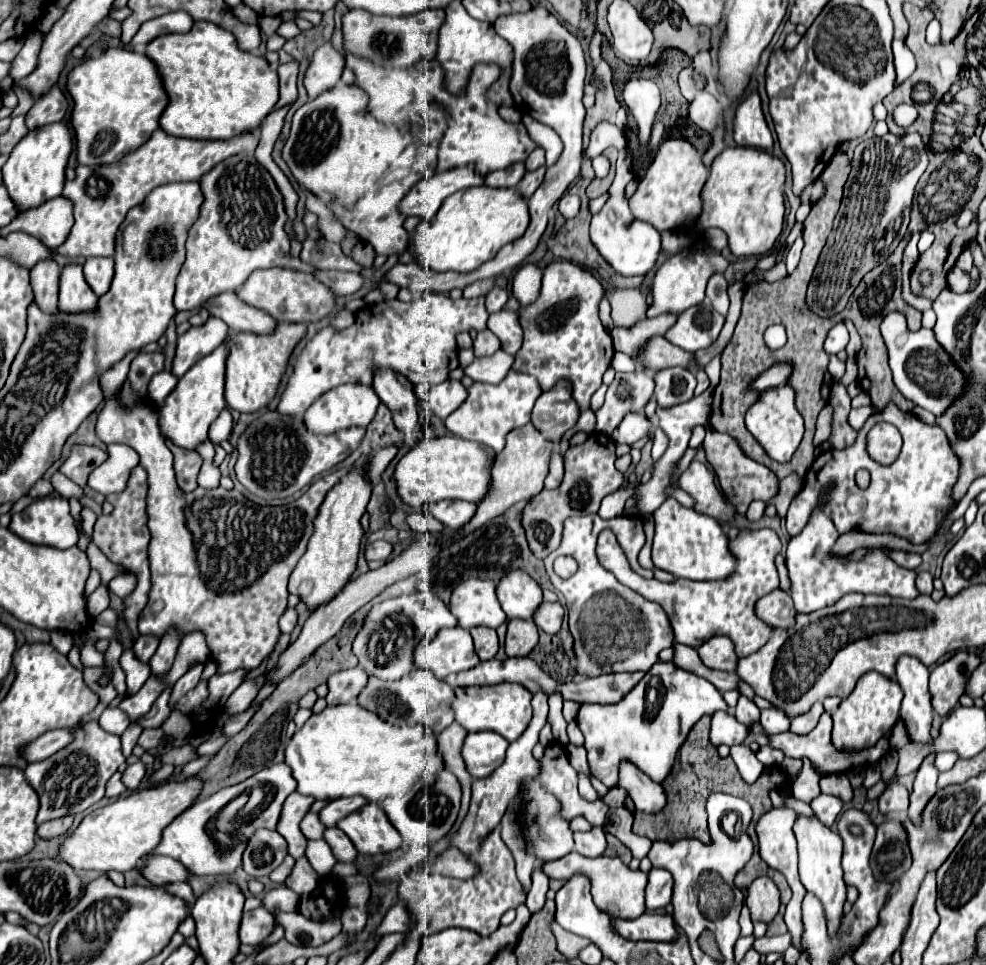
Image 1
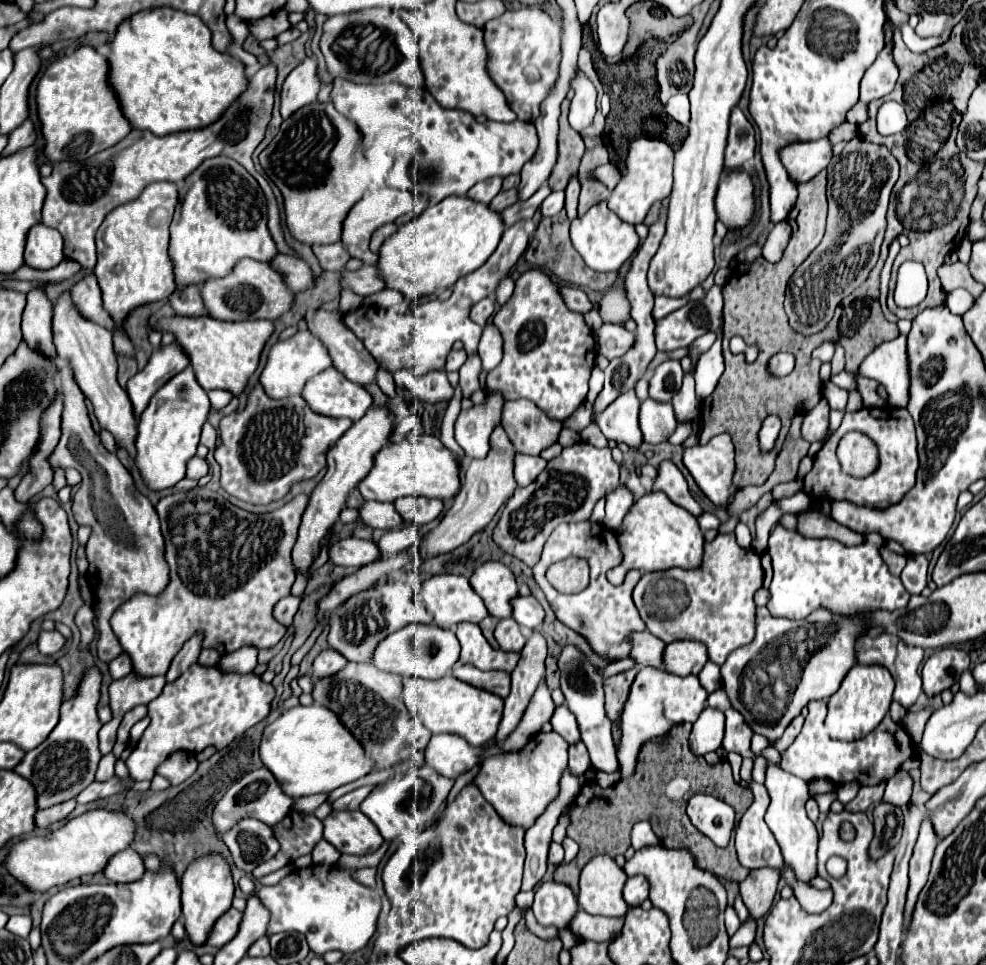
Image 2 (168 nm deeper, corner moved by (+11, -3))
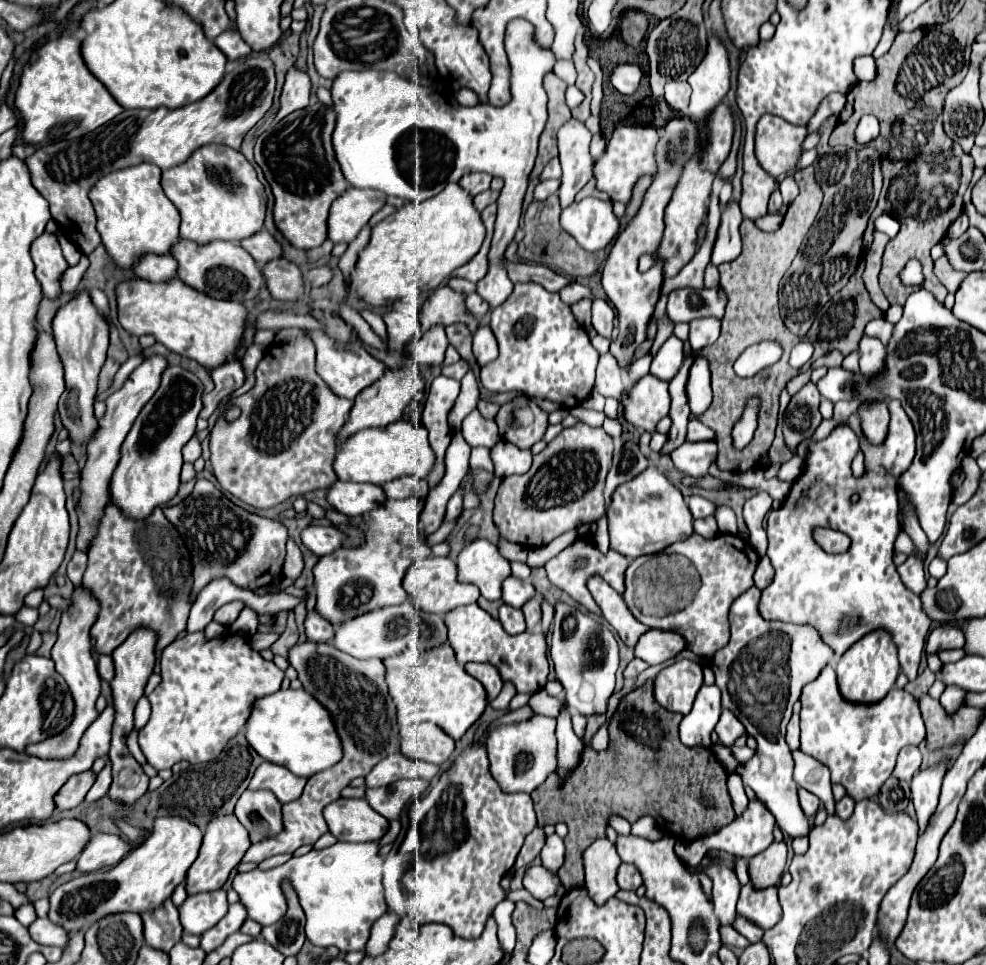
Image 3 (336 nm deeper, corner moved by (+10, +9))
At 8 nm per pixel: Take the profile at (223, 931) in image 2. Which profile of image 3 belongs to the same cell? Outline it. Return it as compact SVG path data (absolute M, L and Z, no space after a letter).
M226 890L188 896L186 902L180 906L182 926L188 934L202 936L226 916L228 906L230 904L226 898Z

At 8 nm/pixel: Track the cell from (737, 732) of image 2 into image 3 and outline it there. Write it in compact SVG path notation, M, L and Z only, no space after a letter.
M722 710L722 716L720 716L718 724L716 724L716 734L718 734L722 744L730 744L732 746L736 738L744 736L744 726L736 720L736 716L732 712Z

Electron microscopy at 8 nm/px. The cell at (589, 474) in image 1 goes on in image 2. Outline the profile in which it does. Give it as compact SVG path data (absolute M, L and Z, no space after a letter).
M577 442L569 448L563 448L557 458L547 462L547 468L537 476L533 484L517 488L507 500L501 518L493 528L493 542L507 554L533 568L539 562L543 546L555 526L563 522L589 520L599 498L617 486L619 464L611 458L611 448L595 448L587 442Z

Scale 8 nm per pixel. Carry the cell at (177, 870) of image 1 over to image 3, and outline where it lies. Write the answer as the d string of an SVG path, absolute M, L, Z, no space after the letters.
M96 834L78 856L78 870L80 872L94 872L100 868L112 868L122 862L130 854L130 842L122 840L116 834Z

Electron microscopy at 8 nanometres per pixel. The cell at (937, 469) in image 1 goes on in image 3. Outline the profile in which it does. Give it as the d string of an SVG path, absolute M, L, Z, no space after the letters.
M890 400L888 408L890 408L890 426L888 426L888 436L886 436L884 444L880 444L880 448L876 448L874 444L868 444L868 440L864 438L858 414L852 414L846 420L846 424L850 424L850 428L860 438L866 472L874 472L874 468L876 470L882 468L890 476L898 478L910 468L910 464L914 460L916 434L914 434L910 418L906 416L900 400Z

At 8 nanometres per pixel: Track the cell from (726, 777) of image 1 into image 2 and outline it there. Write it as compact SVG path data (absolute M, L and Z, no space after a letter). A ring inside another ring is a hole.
M677 724L663 738L647 740L639 750L633 776L615 782L609 788L601 788L595 780L587 780L583 784L581 792L577 794L575 802L569 806L569 812L567 812L567 816L569 816L567 836L579 844L579 852L571 862L563 862L557 866L555 876L553 876L555 882L567 884L577 896L577 892L579 892L577 882L579 882L581 868L595 854L609 854L613 858L617 854L623 854L631 842L631 828L639 820L649 820L649 824L655 828L655 834L659 836L661 844L665 844L667 848L689 850L695 856L697 868L705 868L705 870L709 870L725 880L733 880L733 882L741 882L743 878L747 878L749 870L743 868L735 856L721 856L721 848L717 848L709 838L705 838L705 834L701 834L689 822L689 816L685 814L685 806L693 794L711 794L711 796L731 804L737 818L741 818L743 812L751 804L751 792L749 792L749 788L735 784L729 762L723 760L723 762L711 766L705 762L703 756L695 756L687 746L689 732L691 732L691 724ZM677 774L683 774L691 782L691 788L681 798L673 800L665 794L665 788Z

